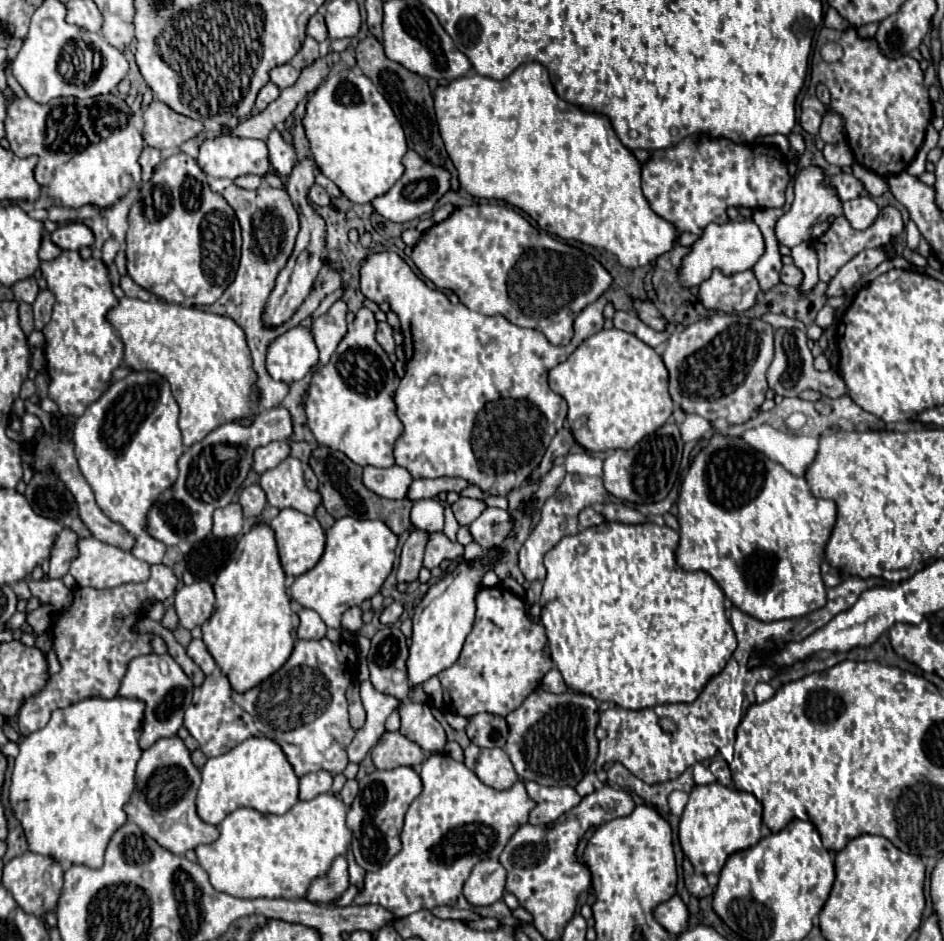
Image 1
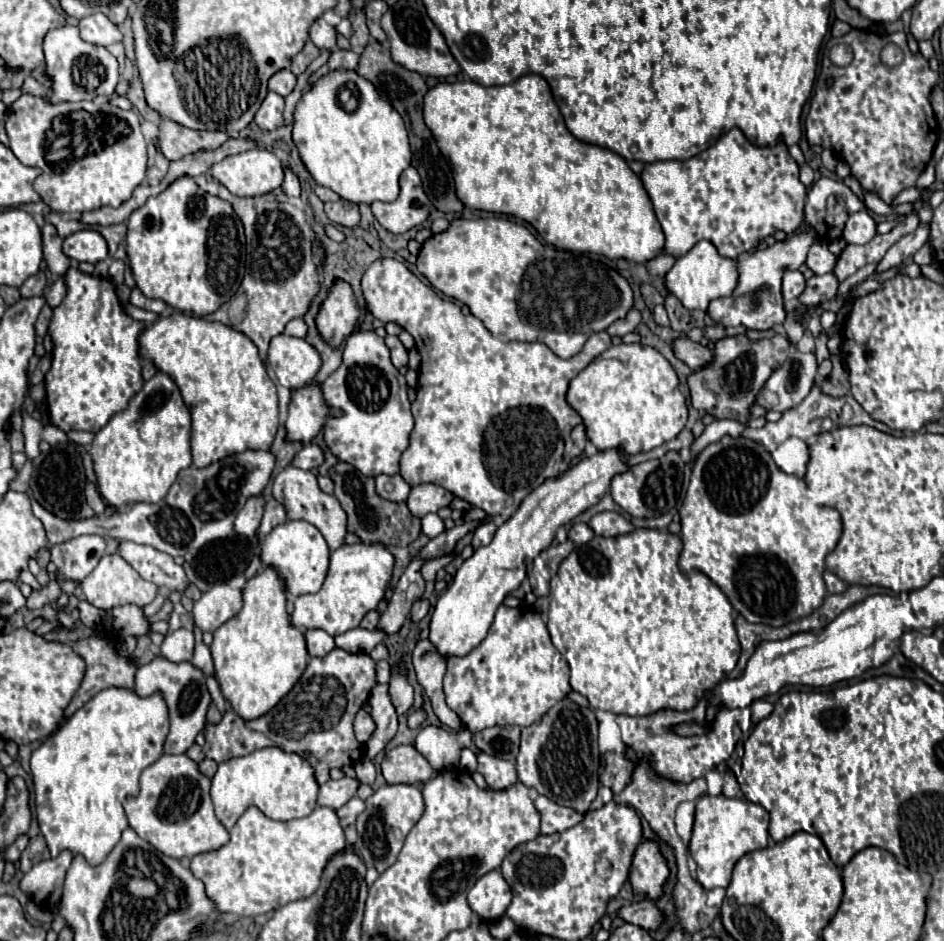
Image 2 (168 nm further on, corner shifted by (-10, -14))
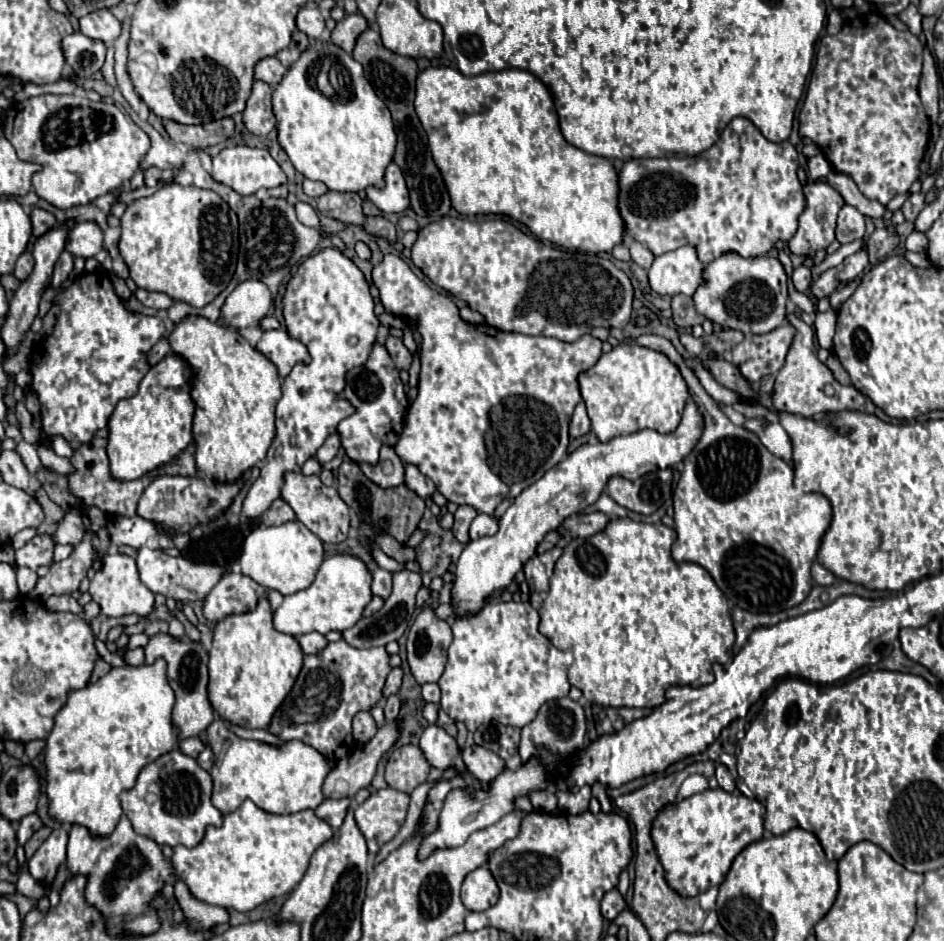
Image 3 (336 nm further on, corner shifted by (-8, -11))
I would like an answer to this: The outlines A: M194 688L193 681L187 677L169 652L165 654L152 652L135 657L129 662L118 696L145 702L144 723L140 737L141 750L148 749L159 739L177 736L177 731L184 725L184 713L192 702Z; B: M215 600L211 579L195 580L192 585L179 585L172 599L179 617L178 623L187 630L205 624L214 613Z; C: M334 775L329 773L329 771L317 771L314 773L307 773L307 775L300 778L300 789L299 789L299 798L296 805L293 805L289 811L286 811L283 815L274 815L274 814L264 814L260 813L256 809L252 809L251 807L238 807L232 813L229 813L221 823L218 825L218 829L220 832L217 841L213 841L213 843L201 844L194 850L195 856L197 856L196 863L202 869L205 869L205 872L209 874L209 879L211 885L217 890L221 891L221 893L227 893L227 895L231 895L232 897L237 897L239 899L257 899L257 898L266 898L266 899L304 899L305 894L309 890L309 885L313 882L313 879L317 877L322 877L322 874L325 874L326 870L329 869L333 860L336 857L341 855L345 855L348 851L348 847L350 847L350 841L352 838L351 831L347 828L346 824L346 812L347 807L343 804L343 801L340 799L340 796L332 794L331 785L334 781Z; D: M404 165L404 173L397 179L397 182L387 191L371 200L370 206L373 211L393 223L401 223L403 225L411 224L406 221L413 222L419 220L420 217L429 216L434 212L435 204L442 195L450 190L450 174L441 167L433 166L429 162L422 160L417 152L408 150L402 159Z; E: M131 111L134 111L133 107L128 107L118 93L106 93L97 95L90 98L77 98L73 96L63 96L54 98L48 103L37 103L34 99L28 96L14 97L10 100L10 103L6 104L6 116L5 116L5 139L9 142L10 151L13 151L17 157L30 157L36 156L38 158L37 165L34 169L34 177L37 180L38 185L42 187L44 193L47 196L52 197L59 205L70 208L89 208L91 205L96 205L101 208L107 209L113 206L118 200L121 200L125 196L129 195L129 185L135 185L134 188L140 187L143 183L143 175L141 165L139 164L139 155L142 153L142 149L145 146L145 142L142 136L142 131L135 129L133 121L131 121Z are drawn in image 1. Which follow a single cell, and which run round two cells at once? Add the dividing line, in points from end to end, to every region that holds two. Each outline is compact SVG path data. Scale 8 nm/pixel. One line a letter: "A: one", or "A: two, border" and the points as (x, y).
A: one
B: one
C: two, border (330, 792), (323, 792), (312, 798), (300, 800)
D: one
E: one

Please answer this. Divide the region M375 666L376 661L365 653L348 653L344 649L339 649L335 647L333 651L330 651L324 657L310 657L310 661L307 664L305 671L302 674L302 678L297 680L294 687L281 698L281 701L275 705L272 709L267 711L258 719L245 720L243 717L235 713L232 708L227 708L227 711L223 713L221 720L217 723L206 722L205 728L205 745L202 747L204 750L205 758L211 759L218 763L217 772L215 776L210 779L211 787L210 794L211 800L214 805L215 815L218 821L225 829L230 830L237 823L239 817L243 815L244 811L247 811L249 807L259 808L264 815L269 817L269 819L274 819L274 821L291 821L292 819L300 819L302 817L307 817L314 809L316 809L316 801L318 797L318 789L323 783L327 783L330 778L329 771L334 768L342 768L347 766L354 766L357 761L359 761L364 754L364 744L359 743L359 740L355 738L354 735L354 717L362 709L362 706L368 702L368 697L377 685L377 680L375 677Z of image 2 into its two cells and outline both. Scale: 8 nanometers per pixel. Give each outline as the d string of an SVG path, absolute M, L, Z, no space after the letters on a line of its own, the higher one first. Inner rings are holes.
M335 647L324 657L310 657L302 678L297 680L291 691L284 695L275 707L258 719L245 720L229 707L219 722L215 724L206 722L205 728L202 730L205 731L205 745L202 747L205 758L220 764L229 761L229 759L250 755L255 750L272 745L282 751L296 753L302 759L306 759L313 768L317 784L321 786L323 783L327 783L330 778L329 771L346 765L354 766L365 755L364 744L359 743L354 735L354 717L357 711L368 702L371 690L378 685L375 677L375 666L376 661L369 654L348 653L339 647Z
M270 745L244 757L229 759L218 764L215 776L210 779L211 800L215 815L225 829L230 830L249 807L259 808L274 821L291 821L307 817L316 809L318 789L313 768L296 753L287 753Z

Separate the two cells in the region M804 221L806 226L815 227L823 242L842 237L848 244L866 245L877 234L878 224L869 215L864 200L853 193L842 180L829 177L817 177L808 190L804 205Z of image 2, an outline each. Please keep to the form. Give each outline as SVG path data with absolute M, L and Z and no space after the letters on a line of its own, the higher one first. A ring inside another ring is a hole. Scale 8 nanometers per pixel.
M817 177L808 190L804 205L806 226L815 227L823 242L842 237L851 213L865 209L864 200L853 193L842 180Z
M867 208L863 209L863 211L851 213L845 222L842 238L848 244L866 245L877 234L877 225L873 217L869 215Z

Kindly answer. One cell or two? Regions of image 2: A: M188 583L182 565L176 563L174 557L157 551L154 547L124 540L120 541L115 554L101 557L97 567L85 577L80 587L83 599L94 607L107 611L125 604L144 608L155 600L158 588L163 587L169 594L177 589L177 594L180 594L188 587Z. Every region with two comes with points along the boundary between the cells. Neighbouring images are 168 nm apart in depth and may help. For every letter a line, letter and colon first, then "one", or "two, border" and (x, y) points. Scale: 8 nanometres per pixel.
A: two, border (116, 553), (144, 578), (150, 580), (158, 587)

